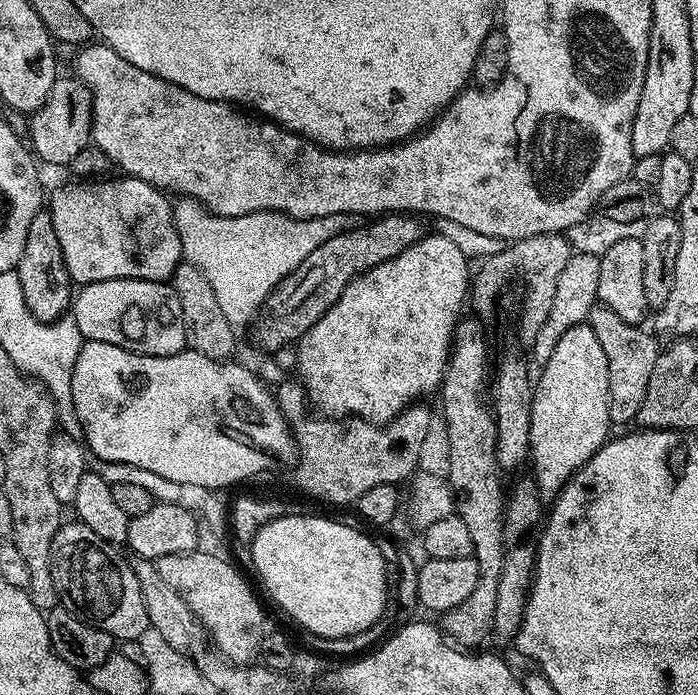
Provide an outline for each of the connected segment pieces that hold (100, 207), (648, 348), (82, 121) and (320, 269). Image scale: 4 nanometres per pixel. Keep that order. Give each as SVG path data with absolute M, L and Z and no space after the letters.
M121 175L119 177L120 180L108 180L109 178L88 178L83 182L72 182L76 184L64 184L61 188L56 188L52 192L50 192L50 204L52 200L52 205L50 205L50 211L52 213L52 221L54 222L54 234L58 234L58 246L62 246L62 258L66 258L66 270L70 274L70 278L72 279L73 285L83 286L85 284L93 284L94 282L106 282L107 280L163 280L165 282L171 281L172 277L176 274L176 268L182 263L182 257L184 255L184 251L182 250L182 242L178 238L178 230L174 226L174 218L172 217L172 206L173 201L169 199L167 195L161 189L155 188L150 182L142 182L138 178L134 178L133 176L125 176Z
M597 303L595 308L590 310L588 325L598 334L598 342L602 342L602 351L606 354L606 366L608 367L608 413L612 424L632 424L638 414L638 406L642 406L642 398L646 398L646 386L650 386L650 374L654 374L654 362L658 362L662 348L657 337L651 331L643 332L645 329L638 324L622 322L614 310L610 310L605 304Z
M61 75L54 86L50 86L46 102L31 113L26 124L26 136L37 161L71 165L74 154L89 147L92 139L92 95L87 86L75 75Z
M381 214L330 238L330 242L322 242L322 246L318 246L318 250L314 250L314 254L310 254L310 258L306 258L298 270L291 272L264 301L263 309L251 329L257 346L265 348L265 353L276 354L279 348L299 342L306 330L310 330L310 326L314 326L314 322L318 322L318 318L334 306L353 278L390 258L396 258L402 250L410 250L410 246L425 235L426 228L416 220L419 219L412 214Z

